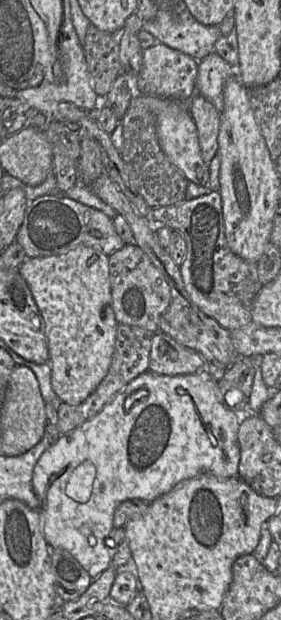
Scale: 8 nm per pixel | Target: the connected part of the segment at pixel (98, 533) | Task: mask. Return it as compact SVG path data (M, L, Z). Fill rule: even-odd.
M206 367L197 373L188 375L159 375L151 371L147 371L126 385L120 392L118 392L112 400L107 403L100 412L86 420L79 427L72 431L60 435L58 440L52 444L37 461L32 476L32 485L34 492L39 499L41 505L39 513L42 517L42 532L43 536L49 545L49 548L61 548L68 551L86 570L90 577L94 580L100 576L106 569L111 566L112 552L110 547L106 545L106 539L109 538L113 531L113 516L116 507L123 501L130 499L140 499L143 501L152 502L155 499L170 492L179 483L195 478L199 475L212 475L218 479L228 479L239 477L239 461L240 461L240 446L238 441L238 431L240 423L238 422L235 412L226 409L219 400L219 389L217 381L206 370ZM85 461L90 461L96 468L95 479L92 485L92 493L89 500L85 503L78 503L71 499L65 492L66 485L69 482L71 472ZM84 525L90 525L92 535L85 537L80 528Z

